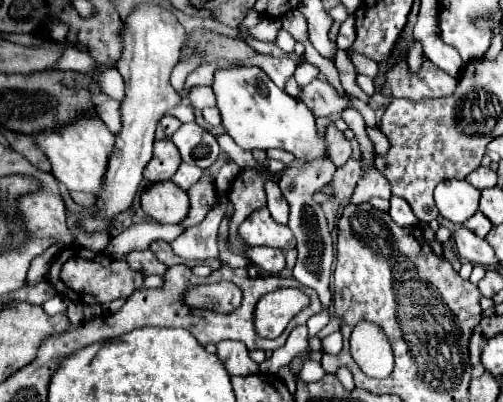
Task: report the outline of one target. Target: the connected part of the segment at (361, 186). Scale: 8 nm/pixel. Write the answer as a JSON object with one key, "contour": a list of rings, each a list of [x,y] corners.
{"contour":[[[376,167],[366,169],[364,177],[356,185],[356,191],[352,195],[352,203],[364,203],[364,201],[370,201],[372,197],[390,199],[390,185],[386,183],[386,179],[382,175],[378,175]]]}

